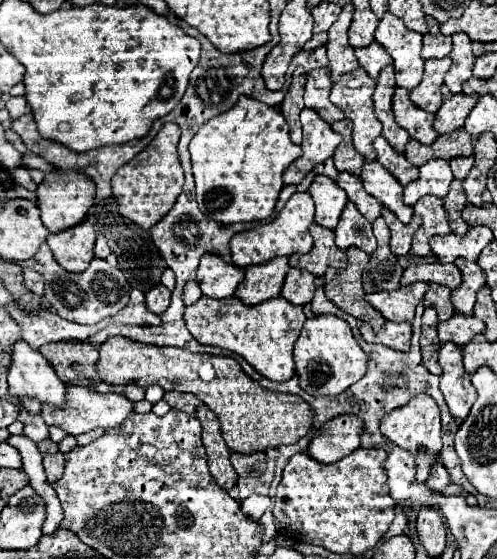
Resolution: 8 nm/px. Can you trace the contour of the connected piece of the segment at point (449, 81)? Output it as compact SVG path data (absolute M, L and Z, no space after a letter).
M456 33L452 35L454 47L450 51L452 67L446 73L444 85L450 89L450 93L458 93L462 89L462 83L472 77L472 67L474 67L474 53L472 53L472 41L466 33Z

